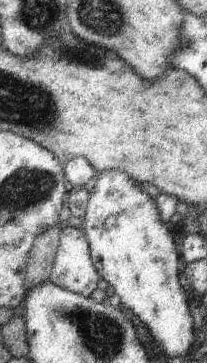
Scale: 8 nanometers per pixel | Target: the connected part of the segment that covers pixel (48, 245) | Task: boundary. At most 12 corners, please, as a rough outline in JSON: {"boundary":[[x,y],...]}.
{"boundary":[[49,227],[29,253],[26,288],[50,280],[62,228]]}

